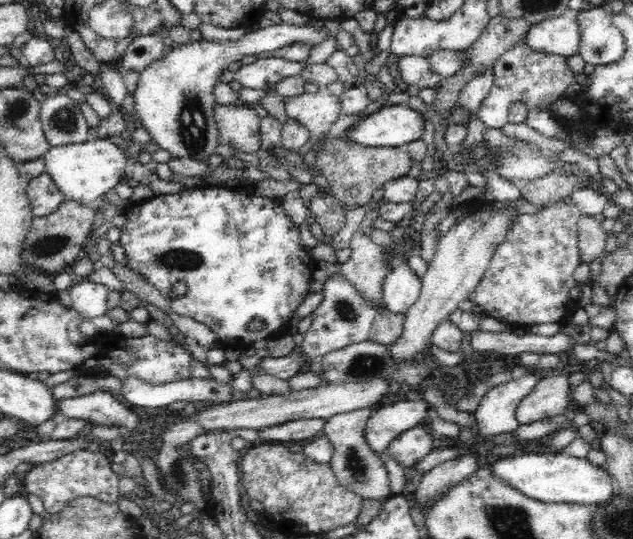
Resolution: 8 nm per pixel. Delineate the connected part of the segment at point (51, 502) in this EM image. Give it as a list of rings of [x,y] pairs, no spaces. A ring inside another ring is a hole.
[[[97,449],[75,450],[56,459],[53,462],[35,465],[32,470],[22,475],[24,478],[22,494],[39,496],[48,514],[58,512],[71,498],[77,496],[95,496],[97,500],[109,503],[118,500],[120,471]]]

